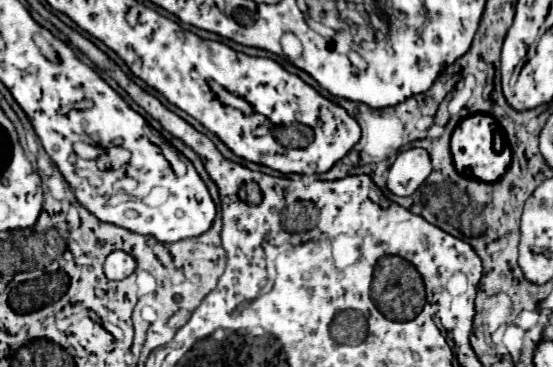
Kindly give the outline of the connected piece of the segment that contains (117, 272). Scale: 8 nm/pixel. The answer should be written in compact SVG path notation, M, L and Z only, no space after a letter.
M122 250L108 254L104 262L104 274L108 276L108 280L124 280L134 272L134 268L136 268L134 258Z

